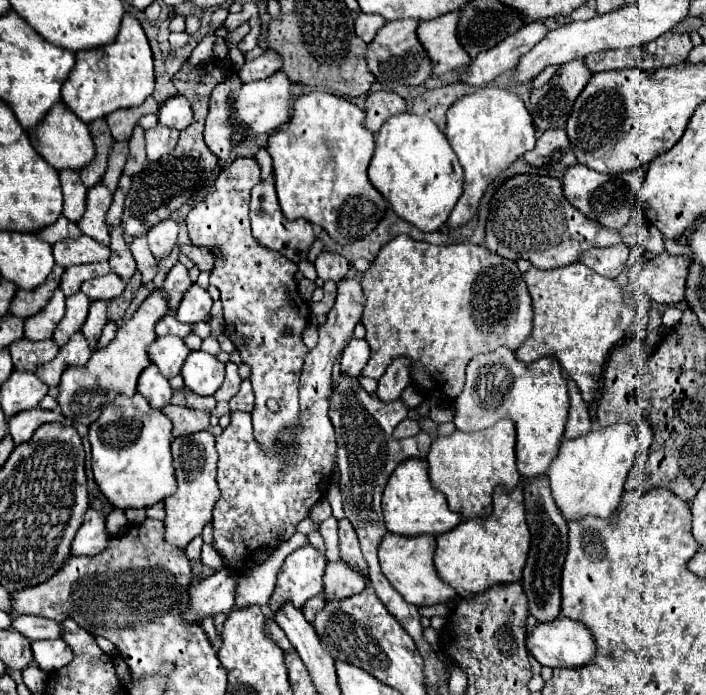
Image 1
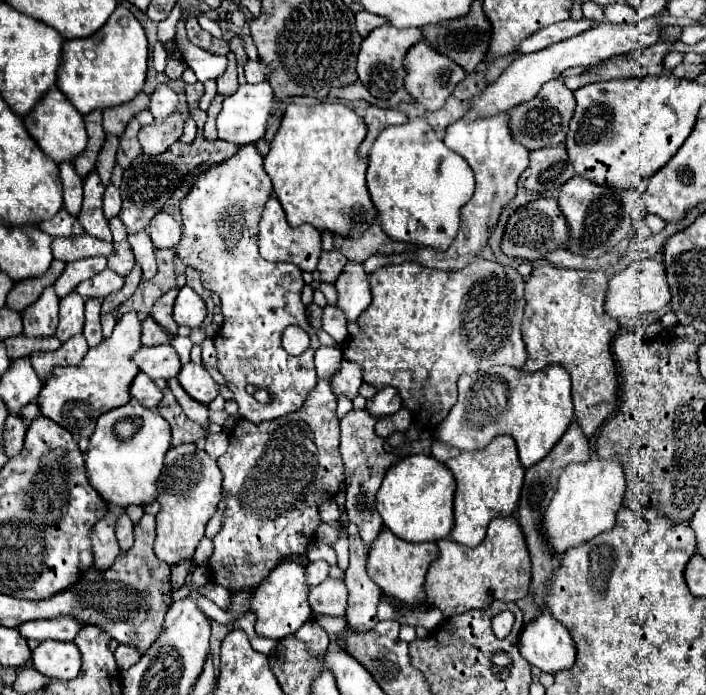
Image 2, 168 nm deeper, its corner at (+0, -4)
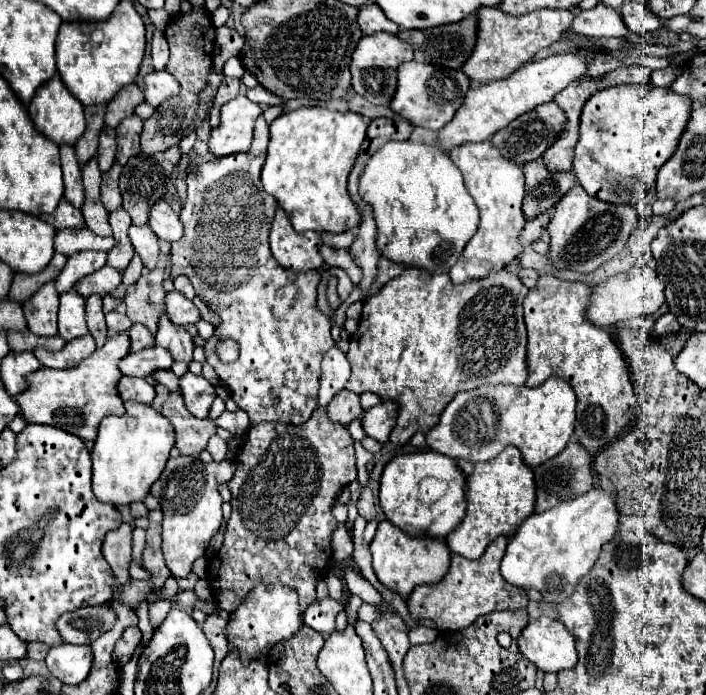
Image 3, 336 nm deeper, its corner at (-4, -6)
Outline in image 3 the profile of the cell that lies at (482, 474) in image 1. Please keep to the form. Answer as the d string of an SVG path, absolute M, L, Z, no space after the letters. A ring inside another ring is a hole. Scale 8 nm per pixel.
M508 446L498 458L490 462L478 462L472 476L468 476L466 500L466 516L460 526L446 538L446 542L454 554L460 554L468 560L478 560L492 540L498 536L510 538L520 528L520 522L534 514L534 474L532 468L524 464L520 450Z

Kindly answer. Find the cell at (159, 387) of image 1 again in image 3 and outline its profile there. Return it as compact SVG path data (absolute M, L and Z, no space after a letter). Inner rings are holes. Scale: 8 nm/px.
M122 376L118 382L118 394L122 400L134 400L142 404L150 404L154 400L154 388L144 378Z

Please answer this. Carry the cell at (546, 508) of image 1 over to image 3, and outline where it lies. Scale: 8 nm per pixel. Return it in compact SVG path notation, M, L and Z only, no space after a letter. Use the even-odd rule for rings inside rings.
M570 442L566 450L560 452L556 458L534 468L534 480L536 480L536 512L544 512L552 506L558 506L560 502L578 498L580 494L588 492L594 486L592 456L578 442Z

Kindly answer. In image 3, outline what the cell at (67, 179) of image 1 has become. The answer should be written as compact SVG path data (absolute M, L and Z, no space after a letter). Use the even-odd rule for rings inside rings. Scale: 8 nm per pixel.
M60 146L60 160L62 160L62 170L64 170L64 198L76 206L82 208L84 204L84 186L82 186L82 176L80 176L80 164L74 156L74 146Z

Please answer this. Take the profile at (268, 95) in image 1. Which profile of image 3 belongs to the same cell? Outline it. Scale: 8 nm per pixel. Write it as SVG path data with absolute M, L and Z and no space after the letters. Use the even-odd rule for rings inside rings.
M238 96L222 106L220 124L210 132L208 148L216 158L248 152L252 144L252 130L262 108L246 96Z

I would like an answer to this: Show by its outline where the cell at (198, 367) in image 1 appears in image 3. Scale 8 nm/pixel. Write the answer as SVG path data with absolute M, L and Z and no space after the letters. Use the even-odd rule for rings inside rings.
M186 372L180 378L180 392L188 412L192 412L196 418L208 416L212 400L216 398L216 390L204 376L194 376L192 372Z

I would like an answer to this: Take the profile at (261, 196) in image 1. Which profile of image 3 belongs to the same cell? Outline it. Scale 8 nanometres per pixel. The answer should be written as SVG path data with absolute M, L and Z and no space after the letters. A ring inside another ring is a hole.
M282 208L276 210L276 218L270 230L270 248L278 264L294 272L318 270L324 264L318 252L320 244L322 238L318 232L296 234L284 210Z

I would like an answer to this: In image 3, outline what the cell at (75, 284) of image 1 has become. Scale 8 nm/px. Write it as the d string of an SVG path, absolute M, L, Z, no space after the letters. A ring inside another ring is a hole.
M92 250L92 252L80 252L80 254L68 256L64 270L56 278L56 290L60 294L66 290L72 290L80 278L100 270L104 264L106 264L106 252Z

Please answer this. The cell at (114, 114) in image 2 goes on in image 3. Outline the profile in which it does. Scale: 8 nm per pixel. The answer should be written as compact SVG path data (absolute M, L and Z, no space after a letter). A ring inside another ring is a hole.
M136 84L124 86L124 88L114 96L114 100L108 102L108 110L106 110L104 122L106 122L110 128L116 128L122 118L134 114L134 108L136 108L140 102L144 102L142 90L140 90Z

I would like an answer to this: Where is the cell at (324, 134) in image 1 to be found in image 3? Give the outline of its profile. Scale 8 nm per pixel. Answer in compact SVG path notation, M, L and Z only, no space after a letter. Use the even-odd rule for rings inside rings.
M322 106L314 108L298 108L294 112L286 112L270 124L270 144L268 158L262 168L262 184L264 190L276 198L280 208L288 214L296 232L316 230L316 232L346 232L360 224L360 212L350 200L346 190L348 174L358 158L360 146L366 138L368 124L356 112L332 112Z

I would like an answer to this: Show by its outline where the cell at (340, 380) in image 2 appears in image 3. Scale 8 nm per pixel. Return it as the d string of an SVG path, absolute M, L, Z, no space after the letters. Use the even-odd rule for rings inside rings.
M340 390L328 404L328 416L332 422L338 422L342 426L348 426L352 420L362 416L360 398L350 390Z

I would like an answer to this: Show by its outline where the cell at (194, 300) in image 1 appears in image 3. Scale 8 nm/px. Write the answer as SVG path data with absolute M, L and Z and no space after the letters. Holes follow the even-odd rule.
M176 290L166 294L166 314L168 314L170 322L178 324L178 326L194 324L200 318L200 314L198 314L196 306L192 304L192 300L188 300L186 296L182 296Z

